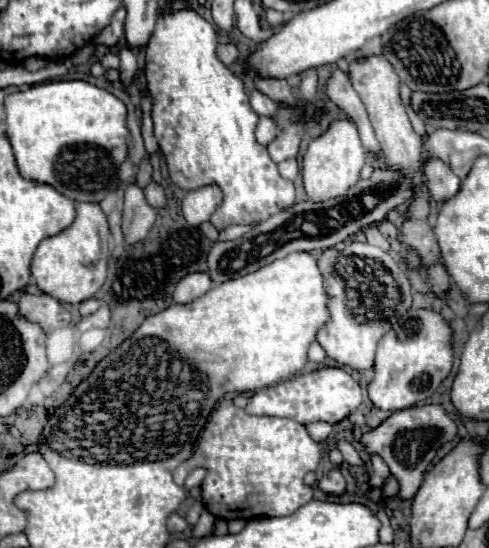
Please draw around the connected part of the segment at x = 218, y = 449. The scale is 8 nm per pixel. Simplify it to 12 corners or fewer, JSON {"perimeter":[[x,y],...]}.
{"perimeter":[[222,400],[176,484],[206,468],[222,520],[290,516],[324,442]]}

